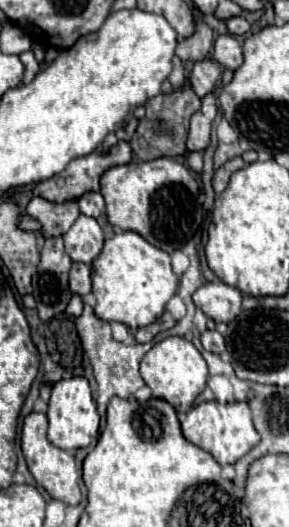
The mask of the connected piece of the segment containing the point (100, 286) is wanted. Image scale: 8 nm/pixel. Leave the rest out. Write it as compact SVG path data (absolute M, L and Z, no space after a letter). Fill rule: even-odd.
M118 232L104 242L102 252L92 262L92 294L96 298L94 312L100 320L122 322L132 330L154 324L168 300L176 294L178 276L172 272L170 256L148 244L136 232Z

